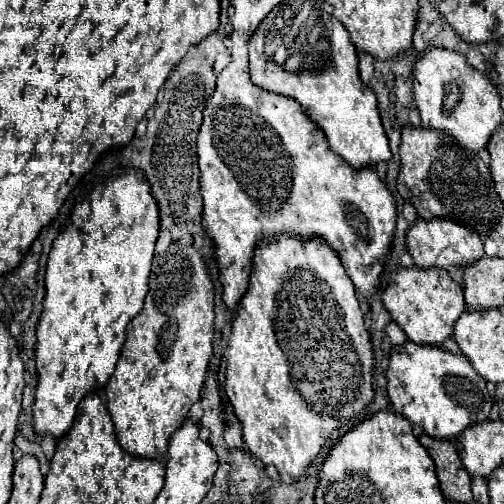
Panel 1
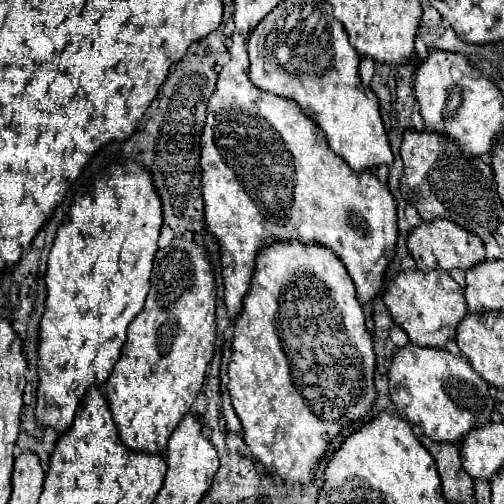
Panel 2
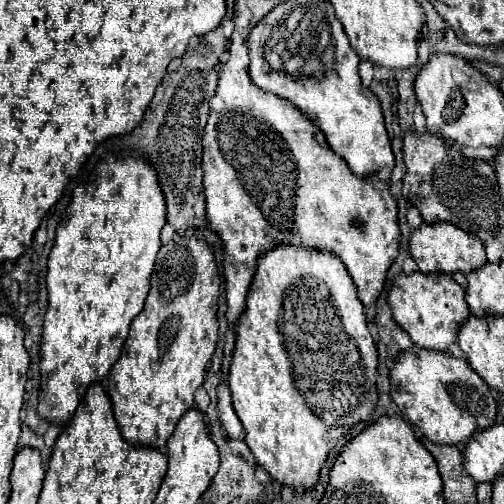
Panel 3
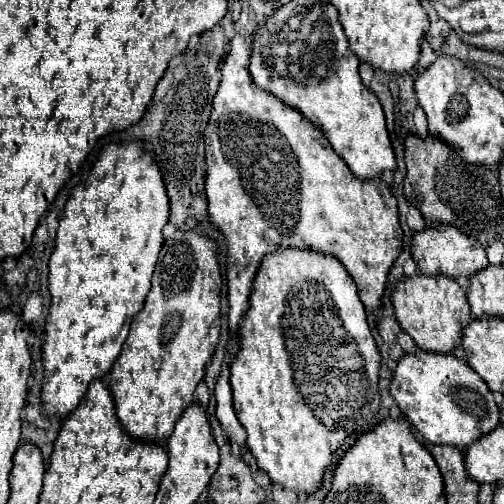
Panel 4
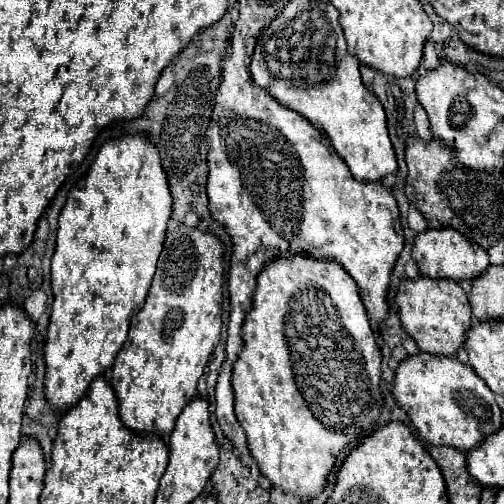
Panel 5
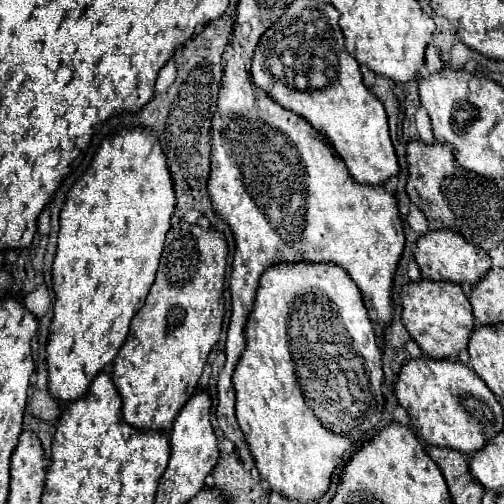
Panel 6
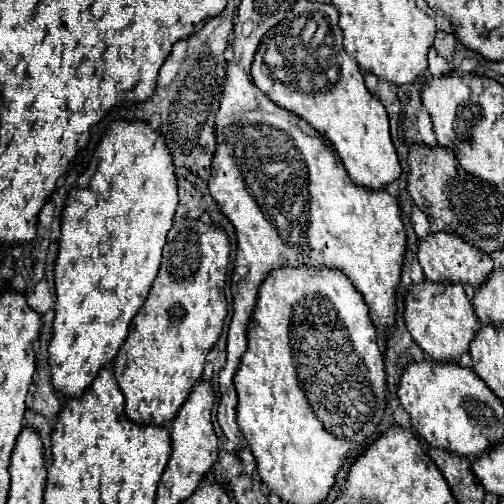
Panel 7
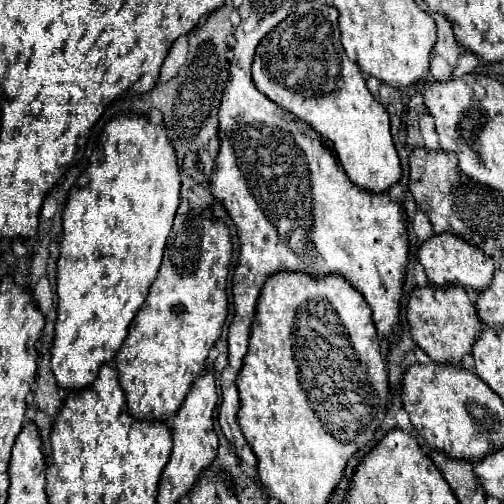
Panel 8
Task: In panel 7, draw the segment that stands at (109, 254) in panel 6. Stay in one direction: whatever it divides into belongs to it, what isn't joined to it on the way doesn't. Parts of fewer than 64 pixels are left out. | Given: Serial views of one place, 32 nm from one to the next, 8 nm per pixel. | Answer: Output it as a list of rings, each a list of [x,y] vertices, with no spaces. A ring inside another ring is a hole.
[[[140,122],[112,124],[96,148],[94,160],[68,192],[62,210],[62,234],[54,262],[56,318],[48,344],[48,364],[52,388],[64,398],[82,396],[98,376],[98,370],[108,366],[118,354],[118,348],[128,336],[130,320],[142,308],[156,278],[176,206],[176,174],[172,172],[172,158],[168,156],[168,148],[164,148],[164,140],[160,140],[160,132]]]

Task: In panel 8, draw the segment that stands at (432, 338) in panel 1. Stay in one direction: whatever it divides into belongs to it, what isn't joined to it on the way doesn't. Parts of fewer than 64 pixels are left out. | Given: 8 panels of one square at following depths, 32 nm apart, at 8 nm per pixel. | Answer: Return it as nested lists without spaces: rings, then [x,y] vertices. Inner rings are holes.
[[[430,282],[424,288],[416,286],[408,298],[406,320],[414,342],[438,364],[460,364],[482,330],[476,308],[462,286],[432,286]]]

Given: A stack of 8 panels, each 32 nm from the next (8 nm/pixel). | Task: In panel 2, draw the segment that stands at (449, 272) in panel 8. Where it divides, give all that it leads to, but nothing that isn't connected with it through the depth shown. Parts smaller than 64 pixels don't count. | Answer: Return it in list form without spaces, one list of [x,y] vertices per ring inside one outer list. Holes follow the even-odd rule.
[[[422,220],[408,234],[408,250],[420,270],[434,270],[434,268],[468,270],[486,258],[482,240],[476,234],[466,232],[464,228],[460,228],[458,224],[454,224],[450,220],[434,220],[434,222]]]

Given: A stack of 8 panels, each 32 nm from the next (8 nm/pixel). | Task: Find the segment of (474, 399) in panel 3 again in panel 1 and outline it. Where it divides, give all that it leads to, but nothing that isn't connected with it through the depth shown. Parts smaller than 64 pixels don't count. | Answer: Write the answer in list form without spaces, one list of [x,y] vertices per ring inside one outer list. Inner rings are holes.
[[[410,340],[392,346],[386,380],[386,390],[394,410],[432,438],[456,438],[470,426],[470,418],[472,424],[484,422],[492,410],[484,378],[478,376],[464,354],[452,354],[440,346],[420,346]]]

